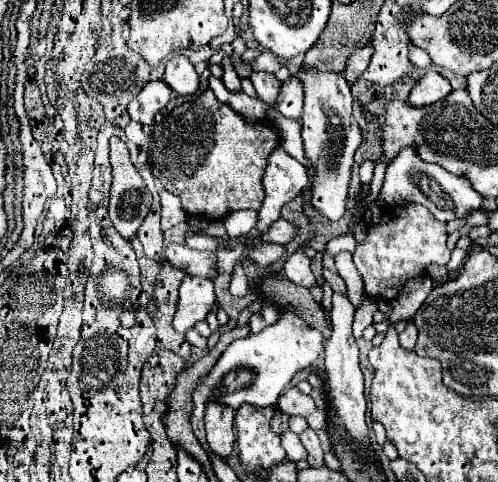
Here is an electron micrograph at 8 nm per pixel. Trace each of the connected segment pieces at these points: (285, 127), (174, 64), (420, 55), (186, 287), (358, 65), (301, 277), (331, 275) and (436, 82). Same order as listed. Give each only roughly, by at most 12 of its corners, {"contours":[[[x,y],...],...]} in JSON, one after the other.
{"contours":[[[268,109],[266,119],[280,129],[282,147],[304,167],[304,143],[300,123]],[[184,55],[166,63],[164,81],[178,95],[198,89],[198,73]],[[410,45],[410,61],[418,69],[432,69],[432,59]],[[186,275],[174,329],[186,333],[204,321],[216,301],[214,283]],[[372,45],[348,57],[344,77],[350,85],[368,67]],[[310,233],[298,251],[288,257],[286,277],[302,287],[316,285],[310,271],[306,247],[316,233]],[[323,268],[322,275],[334,292],[347,296],[338,273]],[[438,71],[410,91],[410,107],[426,107],[452,91]]]}

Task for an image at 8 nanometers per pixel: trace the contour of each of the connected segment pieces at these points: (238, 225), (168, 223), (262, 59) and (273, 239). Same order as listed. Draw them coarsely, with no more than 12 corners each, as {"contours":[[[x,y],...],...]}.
{"contours":[[[234,211],[224,219],[230,239],[248,235],[256,211]],[[160,191],[162,231],[186,223],[176,195]],[[264,51],[252,63],[254,71],[276,73],[282,67],[276,55]],[[286,219],[262,235],[264,241],[288,245],[298,237],[300,229]]]}

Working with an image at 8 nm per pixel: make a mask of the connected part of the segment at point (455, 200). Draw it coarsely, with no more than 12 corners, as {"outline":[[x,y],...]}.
{"outline":[[404,147],[386,169],[380,207],[420,203],[440,221],[482,207],[464,175]]}

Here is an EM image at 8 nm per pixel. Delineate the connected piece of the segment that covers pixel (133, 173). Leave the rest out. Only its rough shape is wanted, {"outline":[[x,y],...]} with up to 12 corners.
{"outline":[[110,137],[110,219],[136,235],[152,205],[126,143]]}

